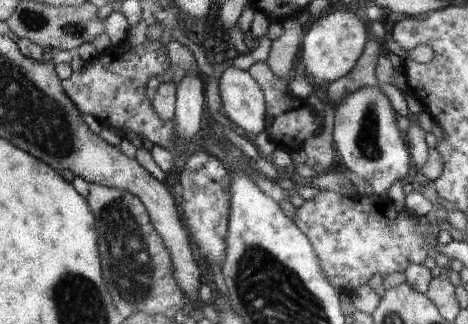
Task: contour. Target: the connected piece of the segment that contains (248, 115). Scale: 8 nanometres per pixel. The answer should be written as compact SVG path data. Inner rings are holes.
M234 66L224 70L219 81L219 93L222 105L221 112L226 115L234 125L240 126L247 132L250 139L260 134L266 128L266 100L260 84L254 80L248 71Z

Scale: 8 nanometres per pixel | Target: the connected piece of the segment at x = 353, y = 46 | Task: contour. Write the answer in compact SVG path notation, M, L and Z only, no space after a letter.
M338 5L329 11L326 11L322 16L314 21L312 26L309 26L302 41L302 62L306 66L306 78L311 80L311 83L315 85L332 84L340 78L344 78L346 74L350 74L350 71L356 62L360 58L362 51L366 46L366 41L369 39L368 30L364 22L353 14L348 8L342 5Z

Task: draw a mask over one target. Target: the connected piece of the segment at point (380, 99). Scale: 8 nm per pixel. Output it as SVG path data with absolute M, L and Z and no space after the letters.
M380 84L374 88L360 88L354 94L344 96L344 100L335 107L335 123L332 128L334 150L340 155L342 164L352 174L366 180L374 195L386 199L394 180L405 182L411 179L414 167L403 132L396 124L394 111Z

